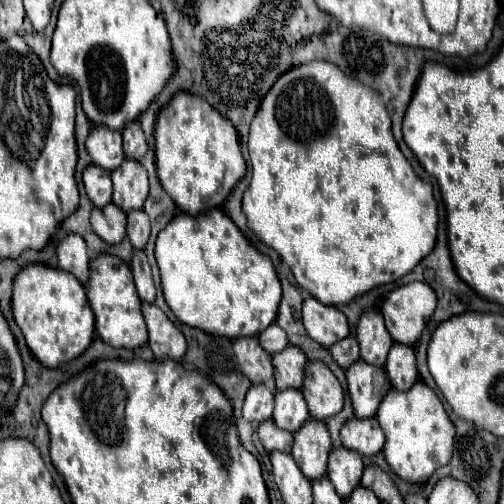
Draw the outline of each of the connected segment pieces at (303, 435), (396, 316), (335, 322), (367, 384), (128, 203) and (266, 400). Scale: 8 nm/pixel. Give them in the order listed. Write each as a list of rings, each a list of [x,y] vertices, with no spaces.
[[[308,420],[294,434],[292,458],[308,480],[324,478],[328,470],[328,454],[332,450],[332,440],[328,428],[320,420]]]
[[[410,282],[388,294],[382,304],[386,330],[394,342],[414,346],[422,336],[426,320],[436,310],[436,294],[424,282]]]
[[[306,298],[302,306],[302,322],[316,342],[330,348],[350,334],[346,316],[336,306],[324,306],[316,298]]]
[[[358,360],[346,370],[346,378],[356,418],[374,416],[380,400],[392,388],[386,370],[376,368],[364,360]]]
[[[126,160],[120,168],[112,172],[114,198],[112,202],[124,212],[142,210],[148,196],[148,174],[144,166],[136,160]]]
[[[252,384],[244,400],[242,418],[246,422],[264,422],[272,418],[272,410],[274,410],[272,390],[268,390],[264,384]]]

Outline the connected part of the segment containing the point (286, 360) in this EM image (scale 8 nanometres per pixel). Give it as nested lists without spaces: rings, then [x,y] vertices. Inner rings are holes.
[[[286,346],[282,352],[272,356],[272,364],[276,376],[276,390],[286,390],[286,388],[300,390],[304,382],[304,370],[308,364],[308,358],[300,348]]]

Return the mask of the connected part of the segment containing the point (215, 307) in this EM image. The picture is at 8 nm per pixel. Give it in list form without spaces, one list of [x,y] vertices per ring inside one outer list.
[[[208,208],[198,216],[178,214],[172,218],[172,222],[156,238],[156,260],[162,276],[164,298],[180,322],[200,328],[206,334],[234,340],[240,336],[258,336],[272,324],[272,320],[276,320],[282,288],[274,266],[268,256],[250,246],[230,216],[220,208]]]

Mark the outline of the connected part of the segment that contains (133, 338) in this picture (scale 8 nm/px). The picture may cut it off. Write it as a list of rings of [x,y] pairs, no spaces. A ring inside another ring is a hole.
[[[100,254],[90,260],[90,282],[86,286],[86,296],[96,316],[96,332],[98,336],[116,348],[140,348],[148,342],[146,322],[142,316],[142,302],[136,294],[136,286],[132,282],[132,270],[126,262],[112,254]]]

